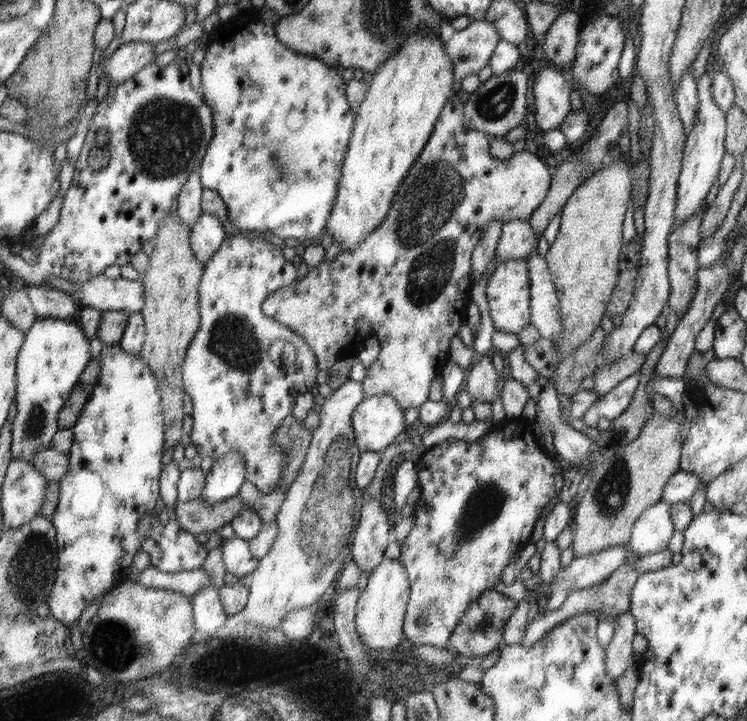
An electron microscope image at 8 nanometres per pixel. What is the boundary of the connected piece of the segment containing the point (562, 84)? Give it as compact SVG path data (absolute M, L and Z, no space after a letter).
M550 64L538 72L532 84L535 124L543 131L559 126L572 110L571 88L561 69Z

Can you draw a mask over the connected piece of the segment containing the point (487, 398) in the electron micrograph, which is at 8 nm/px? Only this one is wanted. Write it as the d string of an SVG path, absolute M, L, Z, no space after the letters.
M482 355L472 366L472 370L466 372L466 392L480 402L492 402L498 396L498 382L500 373L496 371L495 364L490 362L490 356Z

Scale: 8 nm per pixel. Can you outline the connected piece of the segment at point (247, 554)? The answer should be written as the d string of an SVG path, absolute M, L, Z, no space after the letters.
M235 537L223 540L222 545L222 569L224 572L230 572L234 576L242 578L244 575L250 575L259 566L260 560L252 554L251 545L247 540Z

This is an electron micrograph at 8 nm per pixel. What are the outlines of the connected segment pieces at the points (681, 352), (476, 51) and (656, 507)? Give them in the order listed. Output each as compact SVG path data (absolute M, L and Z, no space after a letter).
M721 262L714 264L710 268L699 268L697 273L697 288L694 291L694 300L690 301L688 309L682 315L678 326L674 328L672 336L660 358L657 360L655 372L660 374L662 378L679 378L682 379L686 372L686 364L688 359L692 357L695 348L696 338L700 335L701 329L711 320L711 314L724 298L724 293L730 286L731 270L726 268Z
M473 19L468 26L457 30L446 45L456 71L456 79L466 78L470 73L479 73L488 66L494 54L496 44L500 42L500 33L496 25L488 19Z
M660 500L642 512L632 526L628 544L632 554L642 557L668 549L668 542L676 529L670 508L670 503Z

